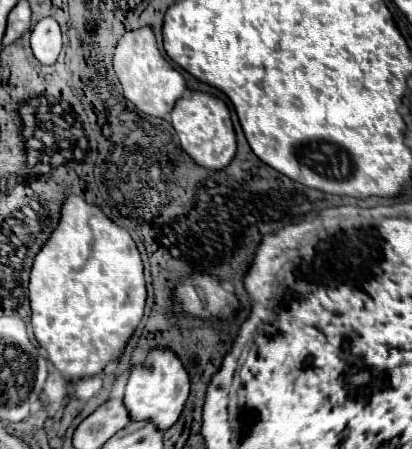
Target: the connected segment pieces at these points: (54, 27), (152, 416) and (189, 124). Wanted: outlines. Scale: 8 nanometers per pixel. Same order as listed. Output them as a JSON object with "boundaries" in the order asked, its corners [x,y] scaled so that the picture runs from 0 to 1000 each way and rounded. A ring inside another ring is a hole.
{"boundaries":[[[[100,42],[75,69],[75,109],[100,145],[129,145],[148,118],[148,69],[133,42]]],[[[376,773],[357,786],[352,804],[337,804],[323,813],[299,893],[323,938],[362,933],[391,960],[400,960],[434,933],[444,902],[454,893],[454,880],[459,880],[459,835],[434,791],[415,773]]],[[[468,207],[464,216],[430,225],[415,252],[415,269],[439,332],[454,336],[454,345],[464,345],[464,354],[473,354],[473,363],[488,372],[536,381],[536,372],[551,372],[551,363],[561,363],[570,350],[570,287],[546,225],[502,207]]]]}

